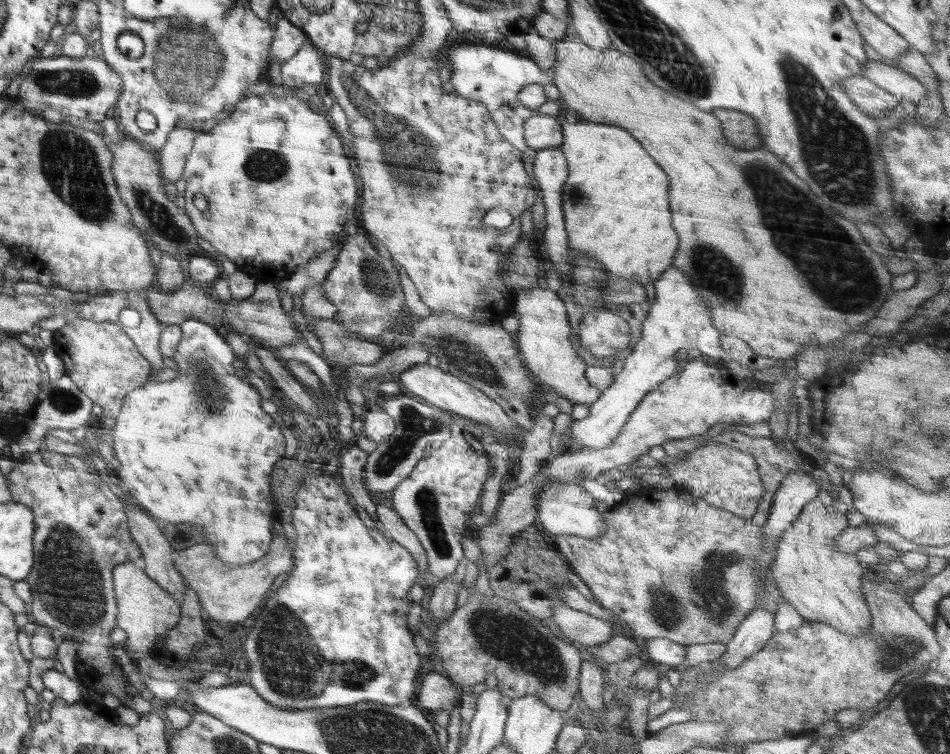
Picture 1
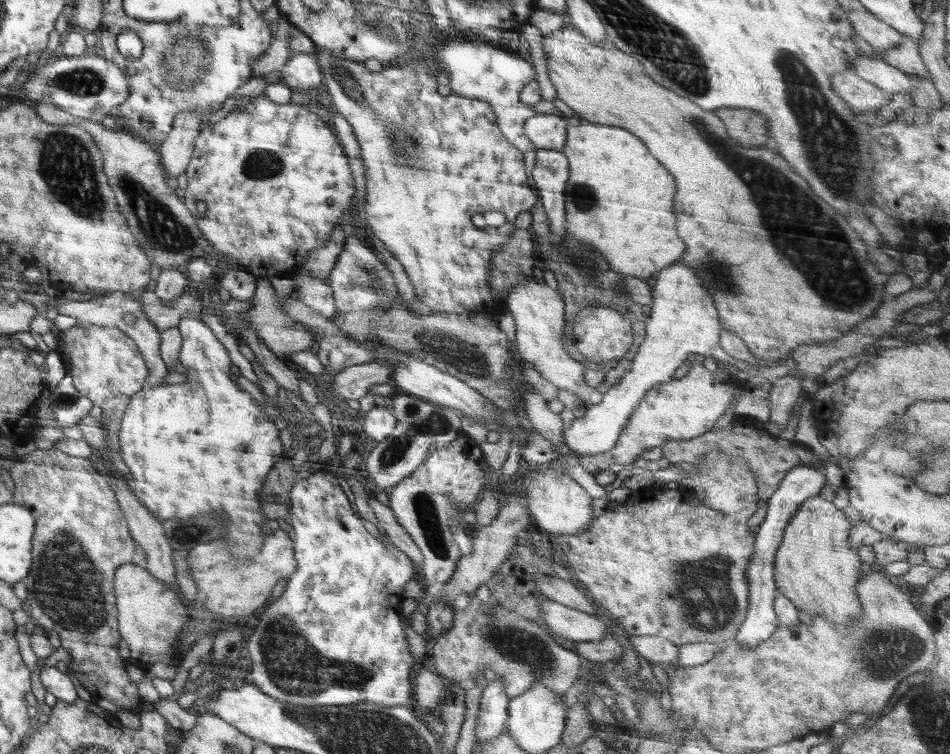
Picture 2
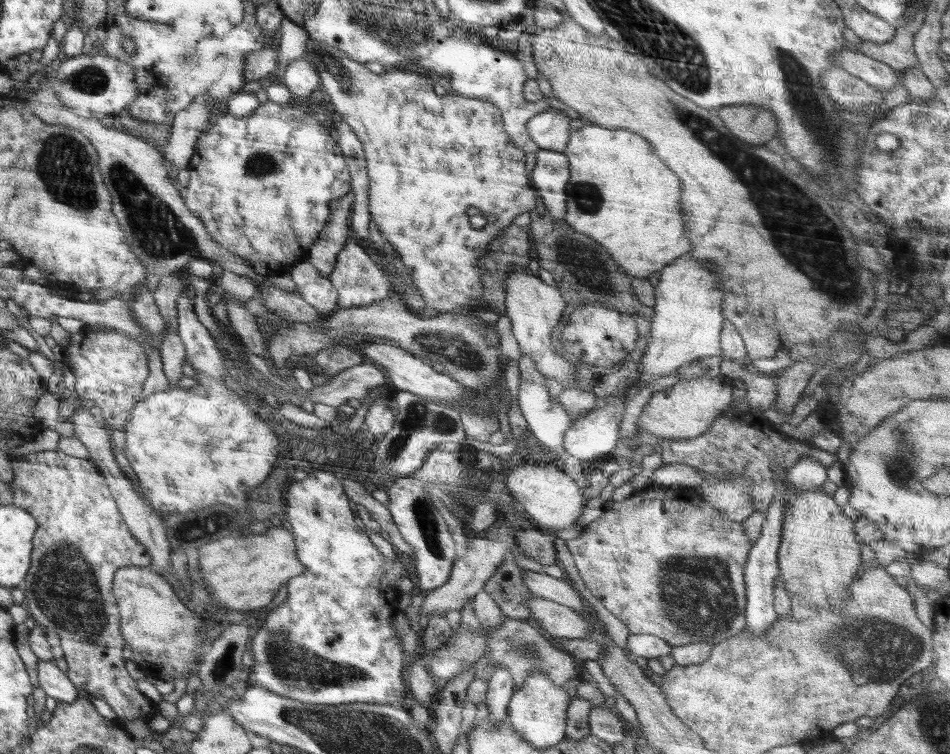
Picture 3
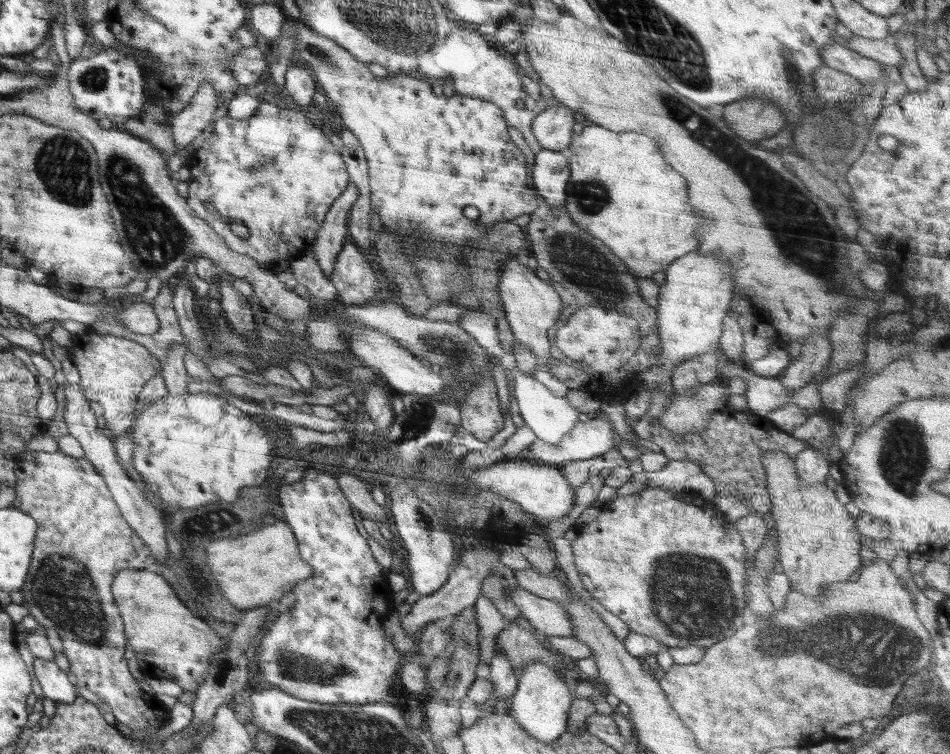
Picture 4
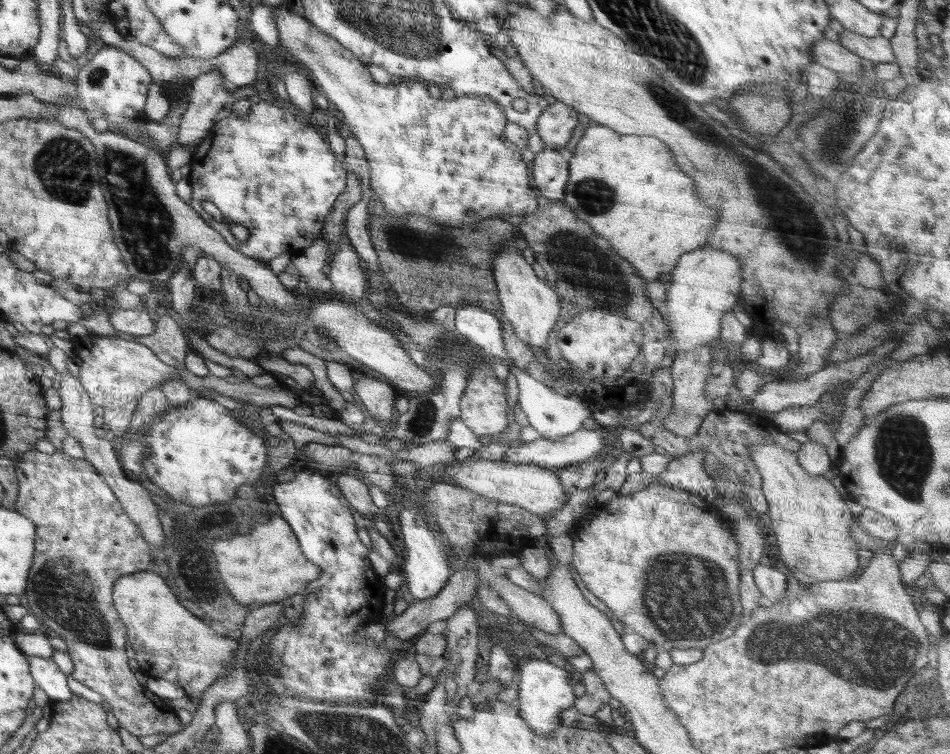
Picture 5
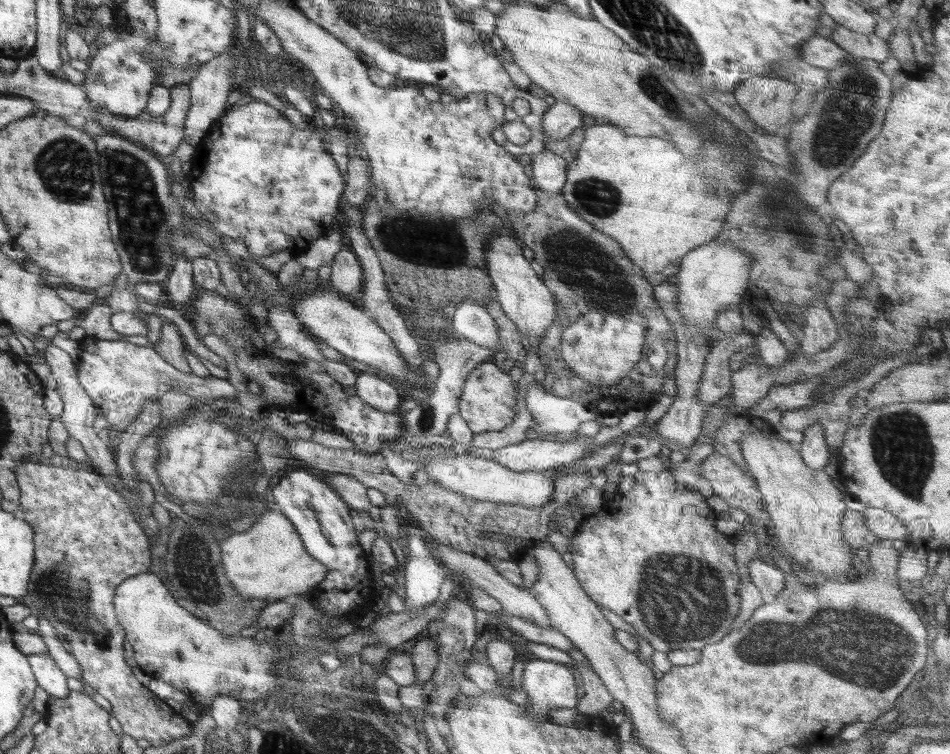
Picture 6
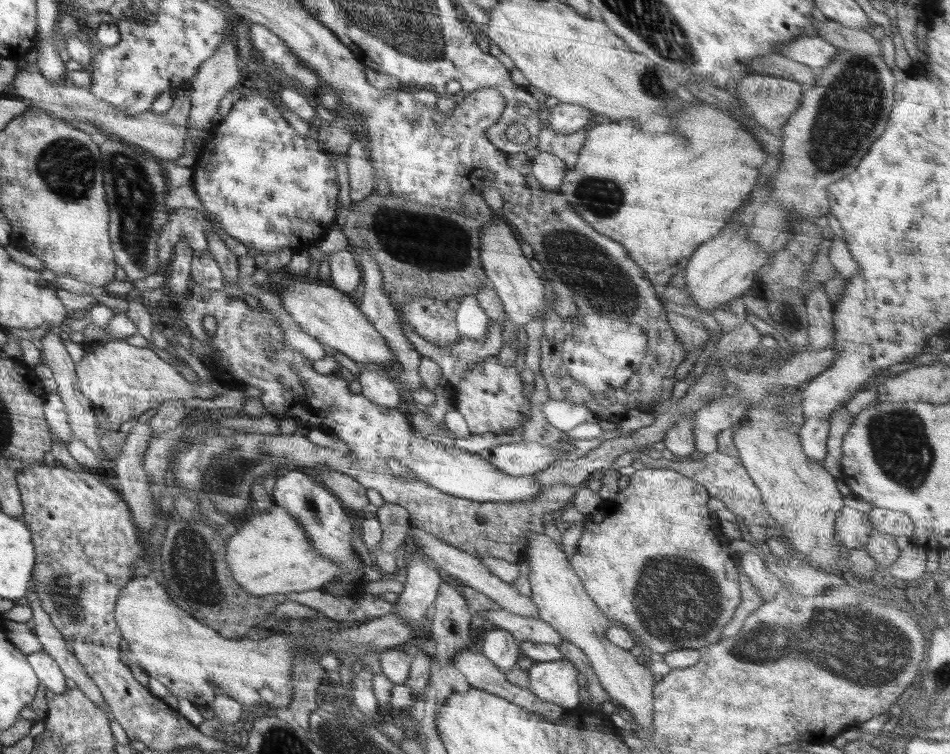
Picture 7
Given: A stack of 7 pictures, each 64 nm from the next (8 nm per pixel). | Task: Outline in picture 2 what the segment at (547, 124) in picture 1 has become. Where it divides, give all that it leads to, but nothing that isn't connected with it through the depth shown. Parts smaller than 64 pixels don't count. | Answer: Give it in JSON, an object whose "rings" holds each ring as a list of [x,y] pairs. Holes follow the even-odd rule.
{"rings":[[[536,114],[526,120],[523,129],[525,135],[534,143],[537,149],[562,150],[567,139],[569,120],[560,115]]]}

